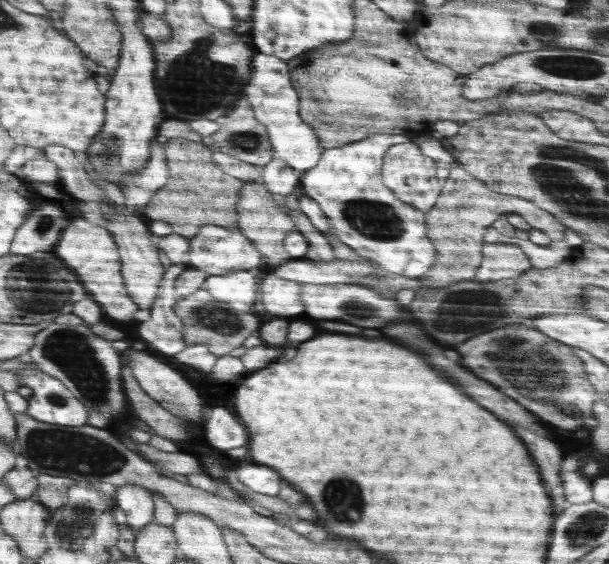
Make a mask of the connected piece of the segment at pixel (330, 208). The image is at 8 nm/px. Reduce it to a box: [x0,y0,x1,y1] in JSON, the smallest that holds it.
[300,135,434,277]

